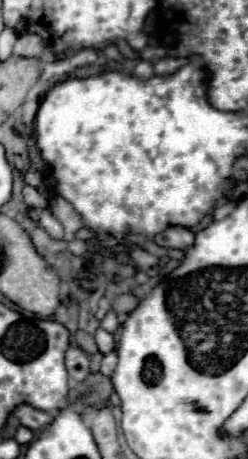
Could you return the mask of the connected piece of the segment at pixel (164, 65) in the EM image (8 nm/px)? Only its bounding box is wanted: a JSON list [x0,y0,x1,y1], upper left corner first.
[154,57,188,77]

